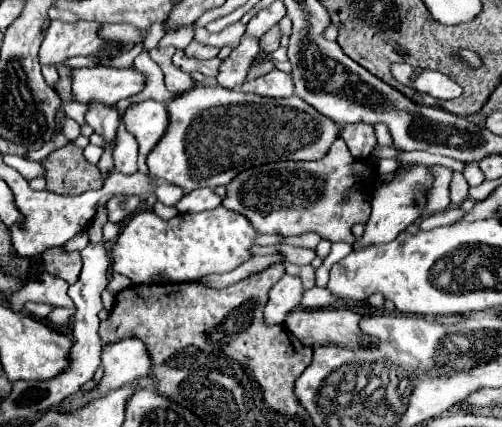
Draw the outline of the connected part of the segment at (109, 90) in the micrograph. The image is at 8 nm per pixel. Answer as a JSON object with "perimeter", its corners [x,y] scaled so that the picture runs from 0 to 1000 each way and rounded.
{"perimeter":[[[155,159],[143,173],[143,215],[155,239],[219,239],[271,225],[287,211],[291,178],[271,159]]]}

